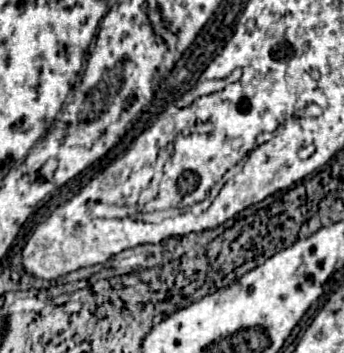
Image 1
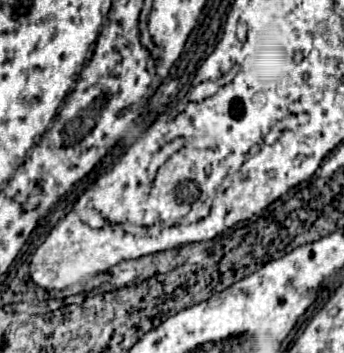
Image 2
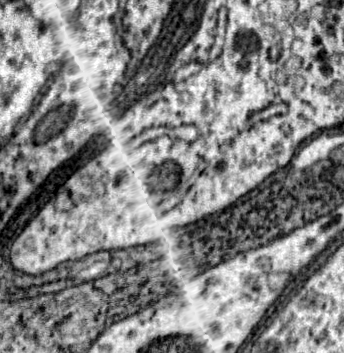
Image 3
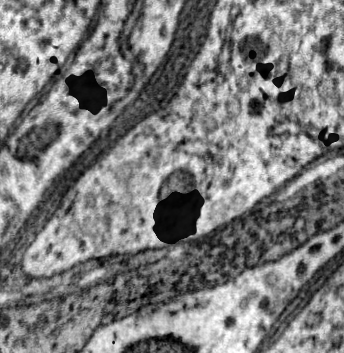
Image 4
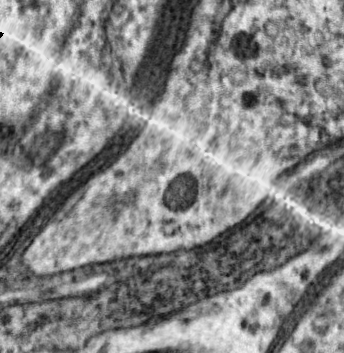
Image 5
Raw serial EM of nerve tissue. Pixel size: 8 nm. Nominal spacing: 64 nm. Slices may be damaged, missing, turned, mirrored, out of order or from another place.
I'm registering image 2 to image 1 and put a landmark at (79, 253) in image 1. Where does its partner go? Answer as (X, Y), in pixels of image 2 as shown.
(81, 266)

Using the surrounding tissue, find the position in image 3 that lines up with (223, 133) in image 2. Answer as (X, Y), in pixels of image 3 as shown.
(201, 119)

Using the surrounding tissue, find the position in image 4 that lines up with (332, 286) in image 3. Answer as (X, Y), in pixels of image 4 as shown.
(341, 302)

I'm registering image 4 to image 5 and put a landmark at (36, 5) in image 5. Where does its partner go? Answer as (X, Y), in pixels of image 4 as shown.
(40, 19)

